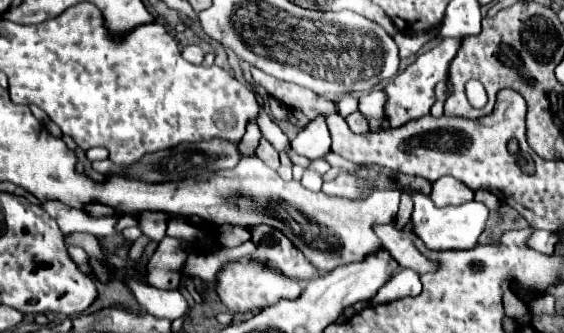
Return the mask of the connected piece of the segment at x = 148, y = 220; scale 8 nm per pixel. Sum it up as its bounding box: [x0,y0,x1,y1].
[137,213,169,243]

